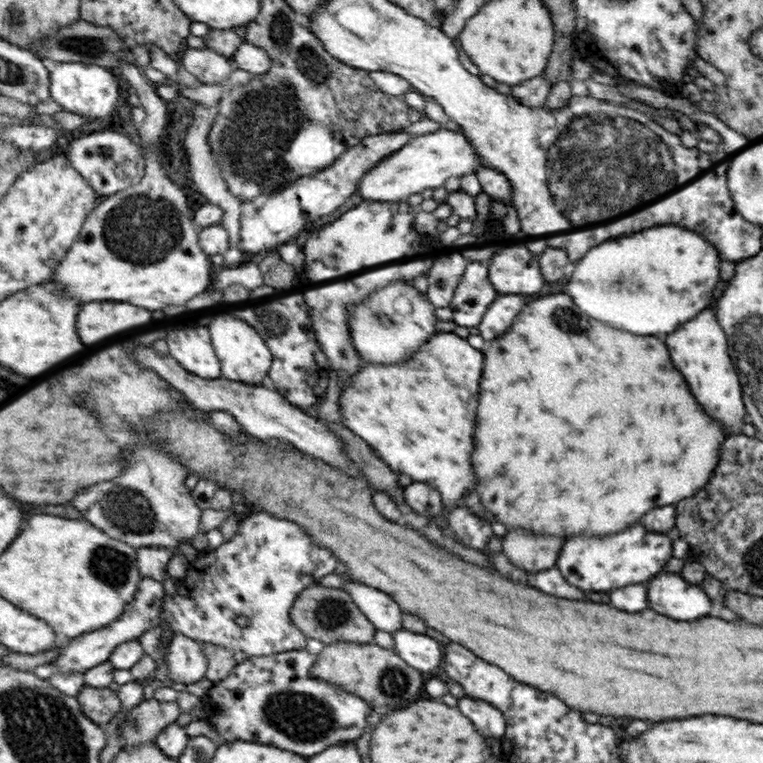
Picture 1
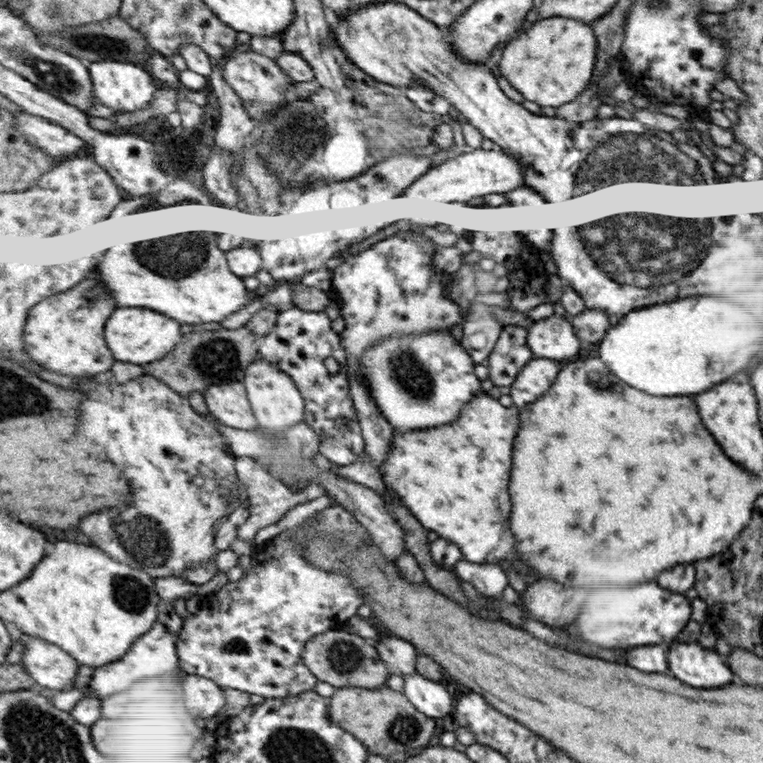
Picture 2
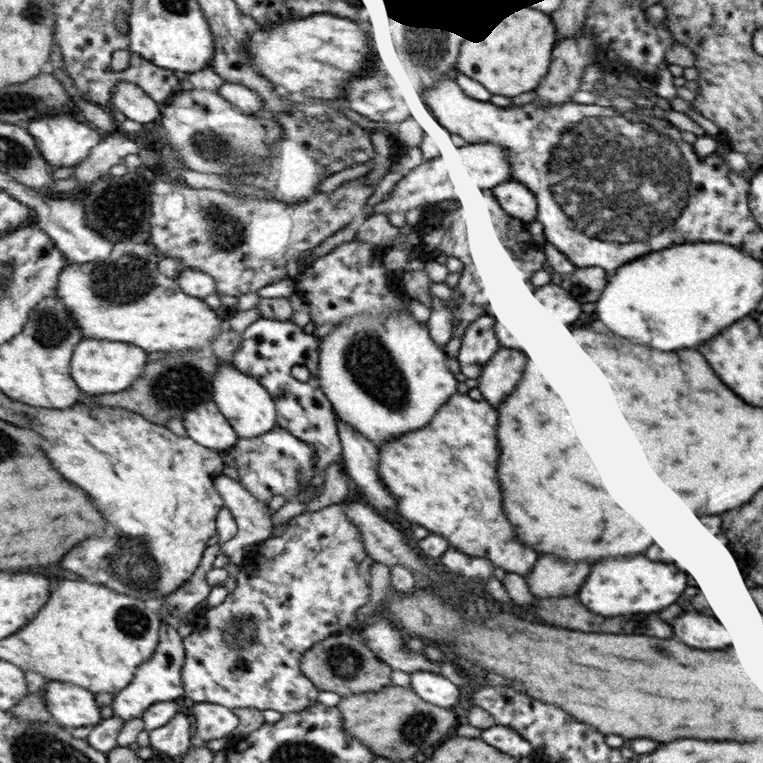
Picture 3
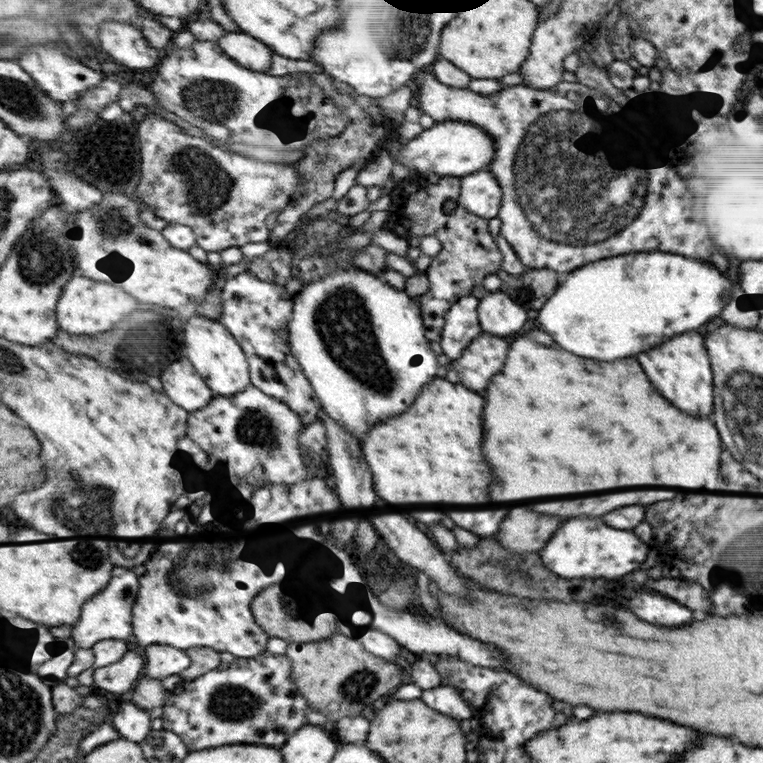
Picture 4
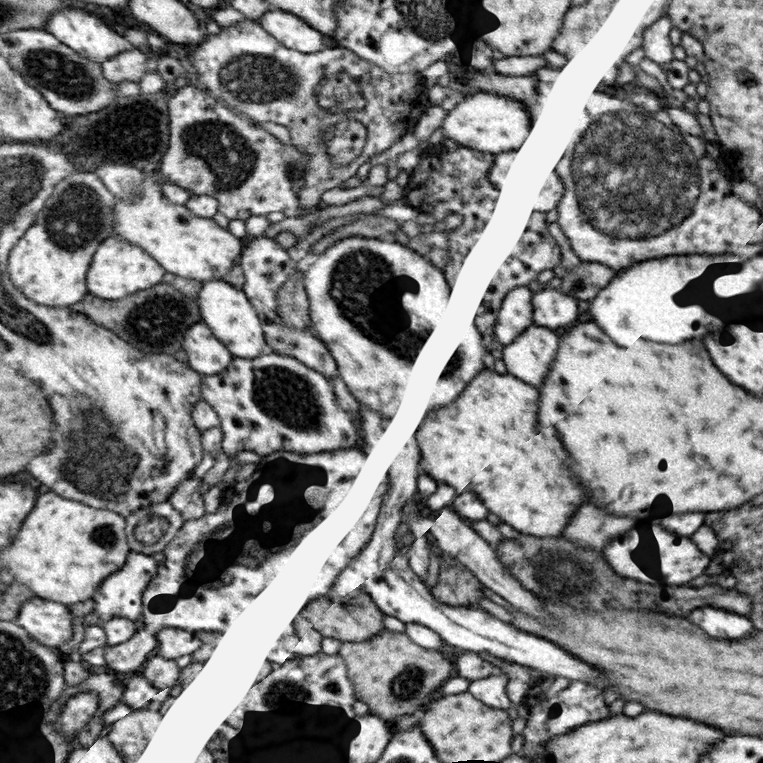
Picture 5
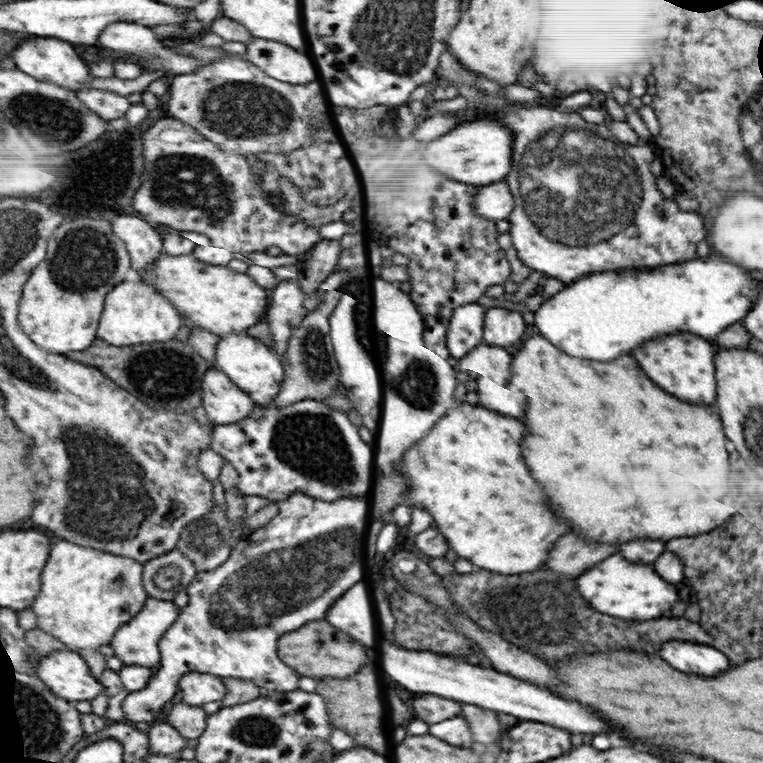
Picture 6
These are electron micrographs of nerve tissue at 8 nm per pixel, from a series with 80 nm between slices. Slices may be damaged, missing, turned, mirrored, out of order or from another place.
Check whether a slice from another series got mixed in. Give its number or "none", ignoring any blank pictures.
none

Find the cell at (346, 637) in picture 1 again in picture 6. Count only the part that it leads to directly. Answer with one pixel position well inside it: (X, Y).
(318, 651)

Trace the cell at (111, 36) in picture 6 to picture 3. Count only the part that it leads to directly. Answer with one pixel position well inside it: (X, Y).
(133, 102)

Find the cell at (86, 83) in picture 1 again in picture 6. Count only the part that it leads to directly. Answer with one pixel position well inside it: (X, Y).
(52, 60)

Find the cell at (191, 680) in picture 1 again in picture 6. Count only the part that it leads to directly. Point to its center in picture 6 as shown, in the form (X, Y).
(199, 689)

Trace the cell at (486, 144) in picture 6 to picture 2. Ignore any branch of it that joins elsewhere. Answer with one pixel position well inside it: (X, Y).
(474, 174)

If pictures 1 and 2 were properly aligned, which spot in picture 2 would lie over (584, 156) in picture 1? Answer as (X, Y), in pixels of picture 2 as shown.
(615, 176)

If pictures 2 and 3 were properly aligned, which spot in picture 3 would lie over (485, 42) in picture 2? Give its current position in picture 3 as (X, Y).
(438, 39)

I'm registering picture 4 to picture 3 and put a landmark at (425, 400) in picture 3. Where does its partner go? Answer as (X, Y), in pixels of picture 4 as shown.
(400, 377)

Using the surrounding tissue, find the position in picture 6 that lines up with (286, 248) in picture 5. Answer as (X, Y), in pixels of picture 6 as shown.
(306, 295)

